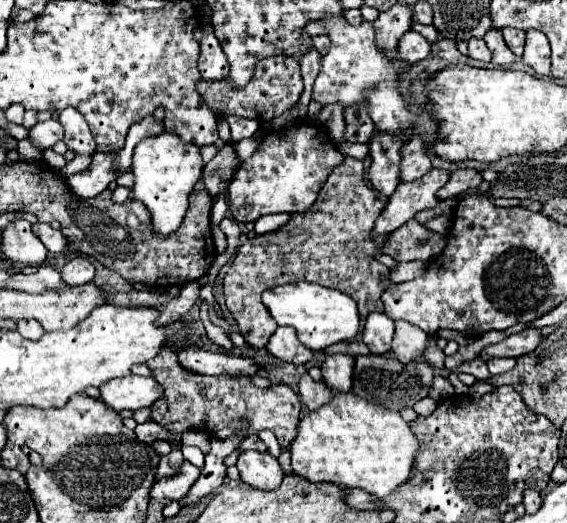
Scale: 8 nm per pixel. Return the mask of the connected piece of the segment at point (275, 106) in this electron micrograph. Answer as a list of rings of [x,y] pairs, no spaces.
[[[278,54],[278,56],[268,56],[262,58],[256,68],[254,68],[254,76],[252,80],[238,90],[230,90],[226,86],[226,82],[206,82],[200,80],[198,84],[198,92],[202,94],[204,102],[216,112],[216,116],[226,118],[230,114],[236,116],[244,116],[244,118],[256,118],[256,120],[272,120],[274,116],[280,116],[282,112],[290,110],[296,106],[296,102],[300,100],[300,94],[304,90],[304,82],[302,82],[302,74],[300,74],[300,64],[286,54]]]

